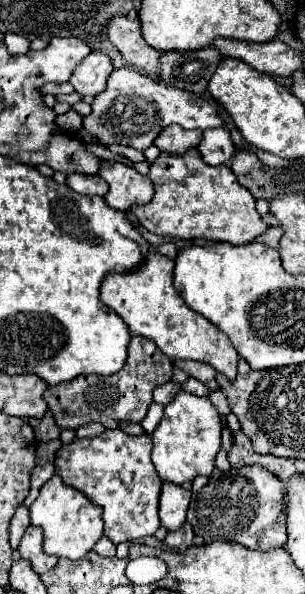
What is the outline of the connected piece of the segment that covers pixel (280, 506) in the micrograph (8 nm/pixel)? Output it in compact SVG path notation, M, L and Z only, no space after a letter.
M248 466L248 468L230 468L228 472L220 472L218 468L212 472L212 476L198 476L192 482L192 500L190 500L190 508L188 508L188 522L194 528L194 534L200 536L206 544L210 542L238 542L250 550L270 550L274 546L284 546L286 544L286 486L280 484L280 480L276 480L276 476L272 476L268 470L260 468L260 466Z

